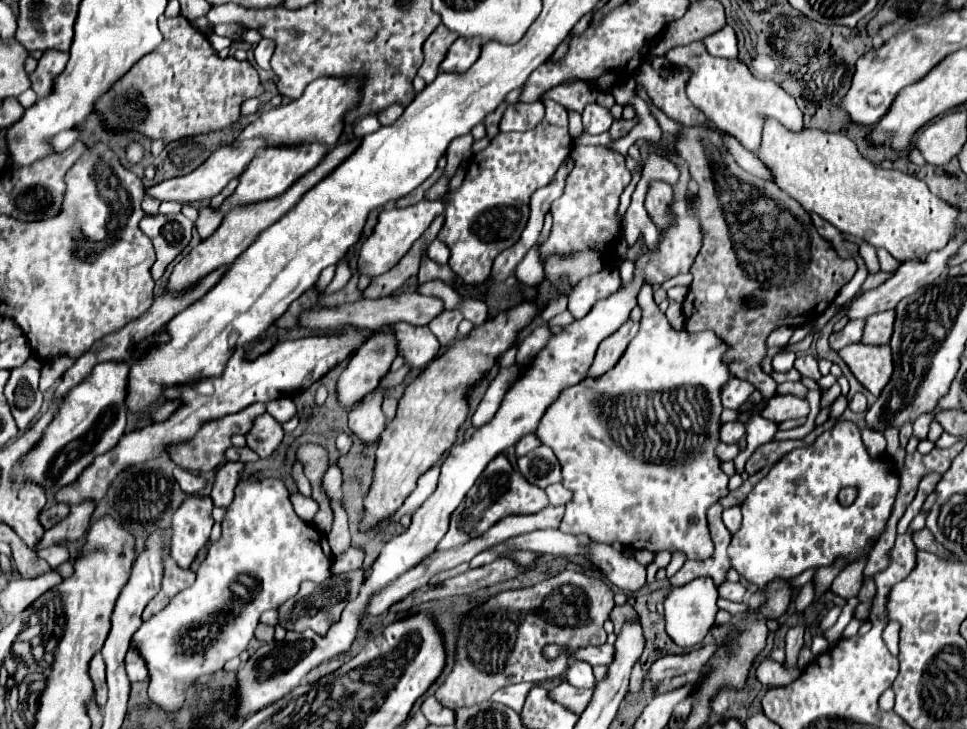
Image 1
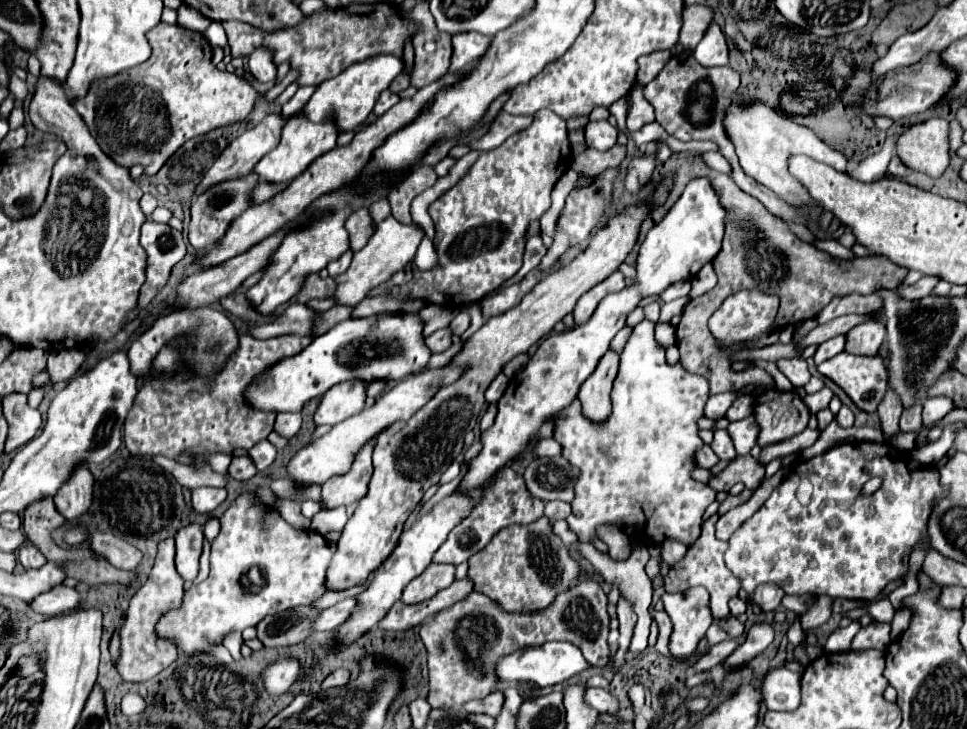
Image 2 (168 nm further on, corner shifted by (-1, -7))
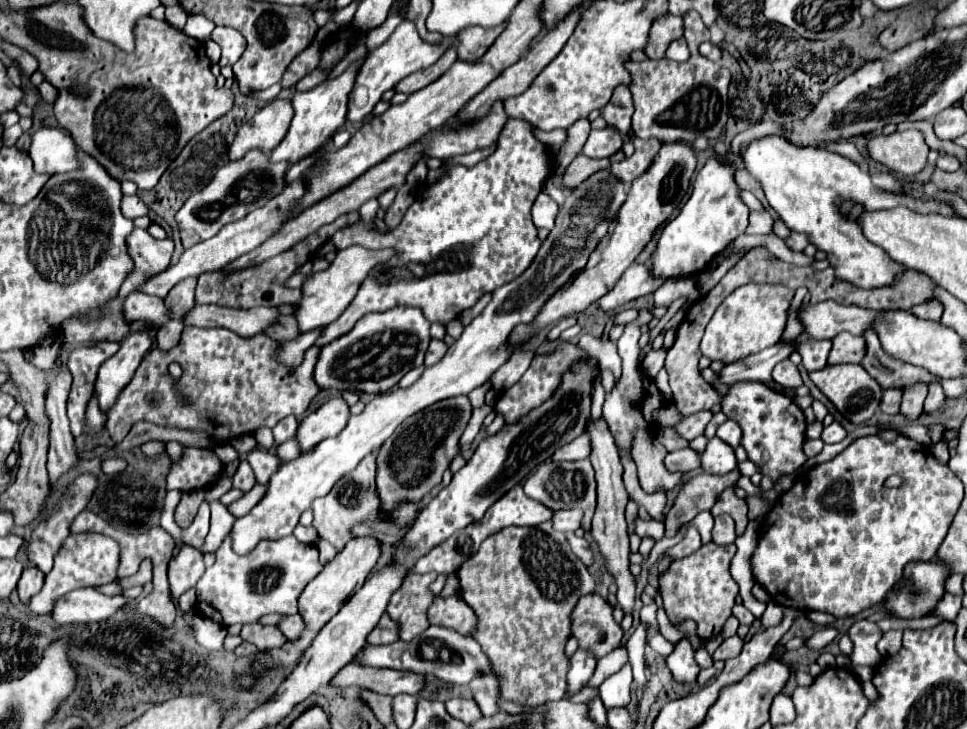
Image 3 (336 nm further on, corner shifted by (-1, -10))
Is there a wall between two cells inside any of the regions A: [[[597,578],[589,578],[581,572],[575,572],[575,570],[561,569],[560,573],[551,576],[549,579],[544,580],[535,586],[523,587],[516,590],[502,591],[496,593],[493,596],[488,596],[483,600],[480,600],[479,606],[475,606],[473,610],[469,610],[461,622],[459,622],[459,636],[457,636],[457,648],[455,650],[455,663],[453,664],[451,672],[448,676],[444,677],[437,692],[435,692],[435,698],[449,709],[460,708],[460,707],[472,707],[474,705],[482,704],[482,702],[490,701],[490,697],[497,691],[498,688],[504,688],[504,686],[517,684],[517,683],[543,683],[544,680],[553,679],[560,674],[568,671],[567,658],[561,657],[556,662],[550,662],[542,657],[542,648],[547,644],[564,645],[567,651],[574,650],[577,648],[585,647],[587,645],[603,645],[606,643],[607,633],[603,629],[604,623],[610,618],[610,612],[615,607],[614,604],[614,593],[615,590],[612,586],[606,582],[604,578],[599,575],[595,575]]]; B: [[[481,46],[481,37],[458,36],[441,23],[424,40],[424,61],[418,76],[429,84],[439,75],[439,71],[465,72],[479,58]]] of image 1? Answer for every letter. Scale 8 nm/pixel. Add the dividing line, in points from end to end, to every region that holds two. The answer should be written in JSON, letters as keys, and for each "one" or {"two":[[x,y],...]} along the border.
{"A":"one","B":{"two":[[458,36],[448,47],[444,58],[440,62],[440,70]]}}

